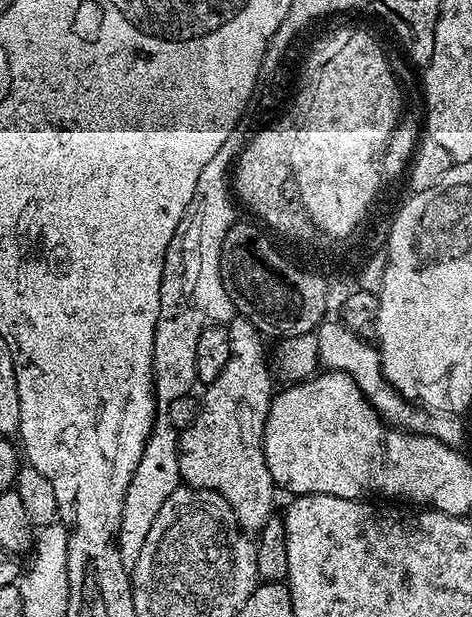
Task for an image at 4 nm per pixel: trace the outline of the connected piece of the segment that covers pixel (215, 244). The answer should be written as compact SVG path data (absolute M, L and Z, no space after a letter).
M233 131L231 137L223 141L223 149L219 149L219 153L207 161L207 166L199 176L199 185L195 185L195 197L191 197L191 205L183 221L179 221L179 229L175 229L175 237L171 237L165 254L159 321L155 325L153 350L155 394L161 410L158 410L153 432L149 435L143 457L135 469L135 477L131 477L131 485L127 485L127 497L121 514L121 555L129 565L139 557L139 549L143 549L147 532L155 517L159 517L163 501L167 501L167 497L171 497L171 493L182 486L177 452L179 431L173 428L165 407L183 398L197 383L195 344L199 342L199 333L203 333L203 329L212 323L228 324L235 315L233 302L221 280L221 246L225 234L233 227L229 222L232 216L227 194L227 171L235 167L233 151L238 151L247 142L247 135L243 131Z

